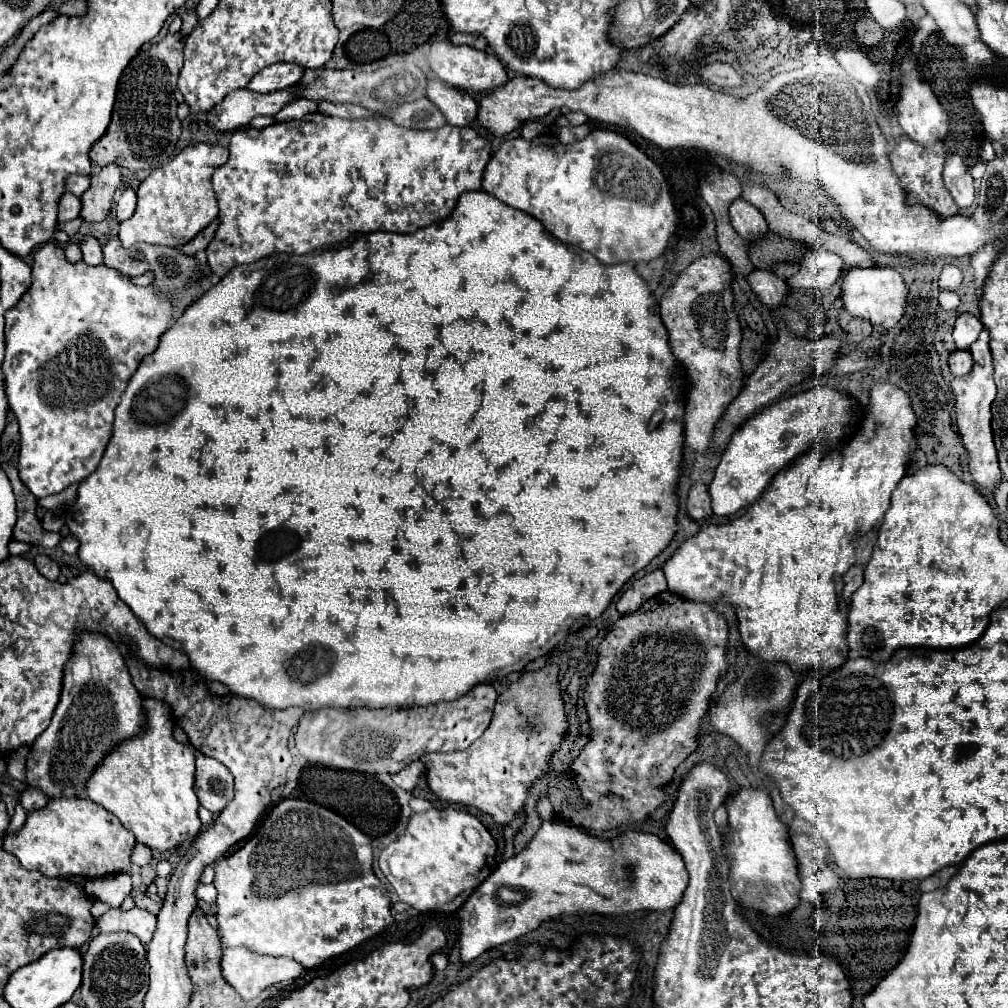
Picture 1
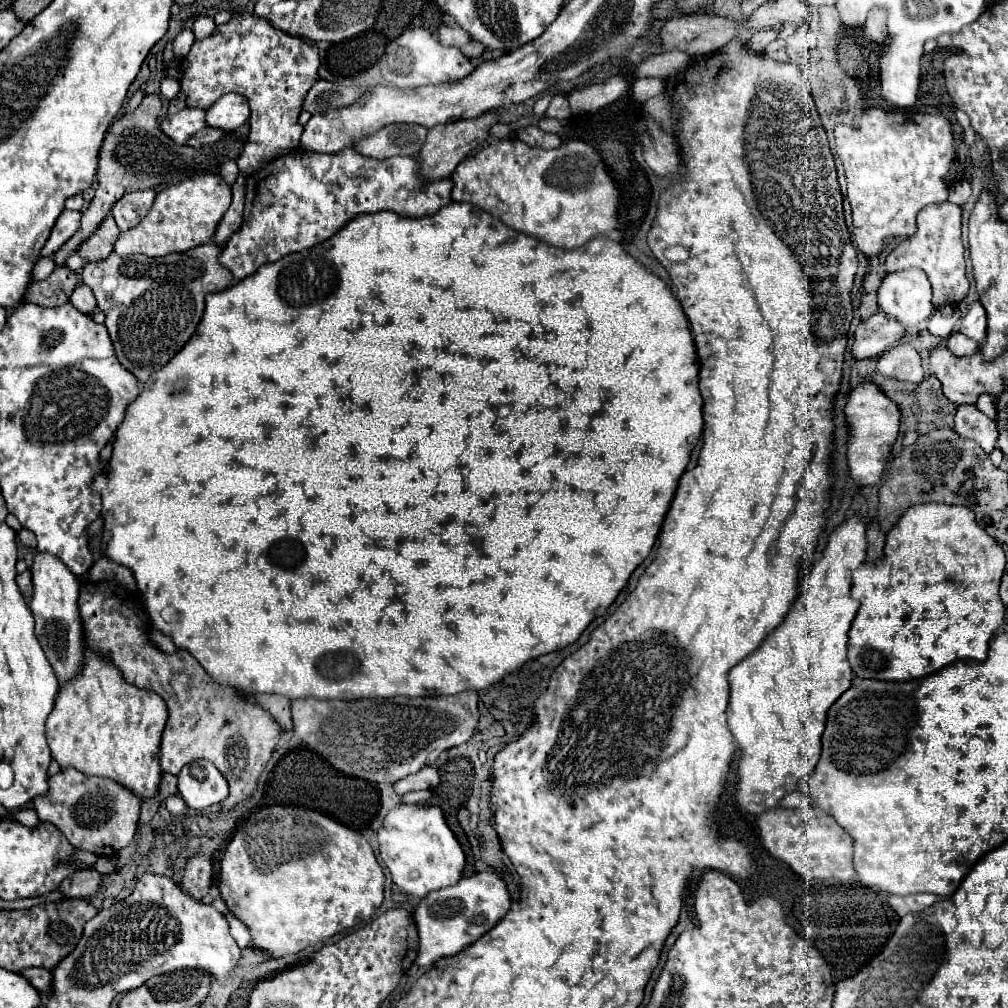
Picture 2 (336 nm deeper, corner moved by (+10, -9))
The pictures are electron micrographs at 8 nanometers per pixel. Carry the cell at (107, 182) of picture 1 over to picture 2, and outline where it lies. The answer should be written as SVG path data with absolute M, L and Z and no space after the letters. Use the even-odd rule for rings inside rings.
M107 215L97 227L97 231L79 245L79 255L85 261L99 261L113 251L117 237L119 237L119 227L115 225L115 219Z

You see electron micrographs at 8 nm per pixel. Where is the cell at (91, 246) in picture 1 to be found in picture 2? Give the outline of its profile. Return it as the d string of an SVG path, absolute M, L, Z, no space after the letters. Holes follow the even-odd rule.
M81 283L81 285L75 287L75 291L73 291L73 295L71 295L71 303L73 303L81 313L87 313L87 315L97 307L95 297L93 297L93 291L91 291L85 283Z

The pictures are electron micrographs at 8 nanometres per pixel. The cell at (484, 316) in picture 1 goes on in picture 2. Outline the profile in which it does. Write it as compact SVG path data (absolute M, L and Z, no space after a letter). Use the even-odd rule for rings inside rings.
M449 203L435 215L421 219L403 219L393 211L357 215L331 239L311 249L291 253L275 263L267 263L259 267L255 275L239 281L237 285L207 295L203 317L191 341L187 341L187 345L163 369L155 371L143 385L143 391L127 405L125 419L115 431L109 465L93 481L93 491L103 501L101 517L105 519L99 553L101 557L131 569L153 629L169 635L179 649L189 651L197 661L201 661L205 671L219 685L229 685L243 695L275 693L287 697L289 701L307 697L355 701L365 697L389 699L397 695L457 695L465 689L481 691L501 681L507 673L519 669L525 661L559 651L577 641L587 625L599 615L599 609L601 615L609 609L631 573L651 553L673 501L679 477L689 463L691 449L699 443L701 431L703 399L699 393L699 363L687 317L671 289L659 277L645 271L633 257L629 257L619 243L609 237L595 237L579 249L559 249L499 223L499 219L469 203Z

